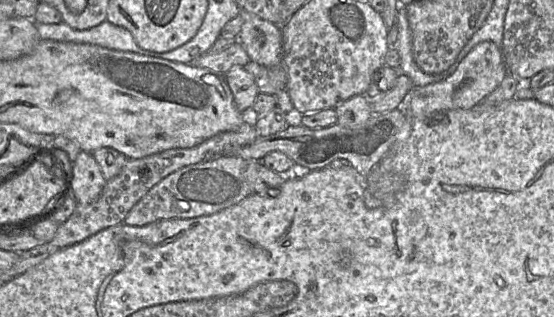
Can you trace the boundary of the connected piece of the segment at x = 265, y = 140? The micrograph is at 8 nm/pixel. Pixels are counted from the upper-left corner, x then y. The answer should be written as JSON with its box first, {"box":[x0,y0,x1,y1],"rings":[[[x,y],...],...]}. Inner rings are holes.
{"box":[230,110,410,174],"rings":[[[393,110],[384,114],[373,115],[362,127],[351,129],[338,124],[326,128],[310,129],[305,126],[288,126],[283,131],[268,137],[258,138],[255,142],[236,149],[230,154],[235,154],[247,160],[261,161],[267,154],[279,151],[287,155],[295,165],[308,171],[315,171],[326,166],[334,166],[341,163],[349,164],[357,172],[369,174],[374,166],[400,141],[405,140],[410,134],[410,121],[399,110]]]}

